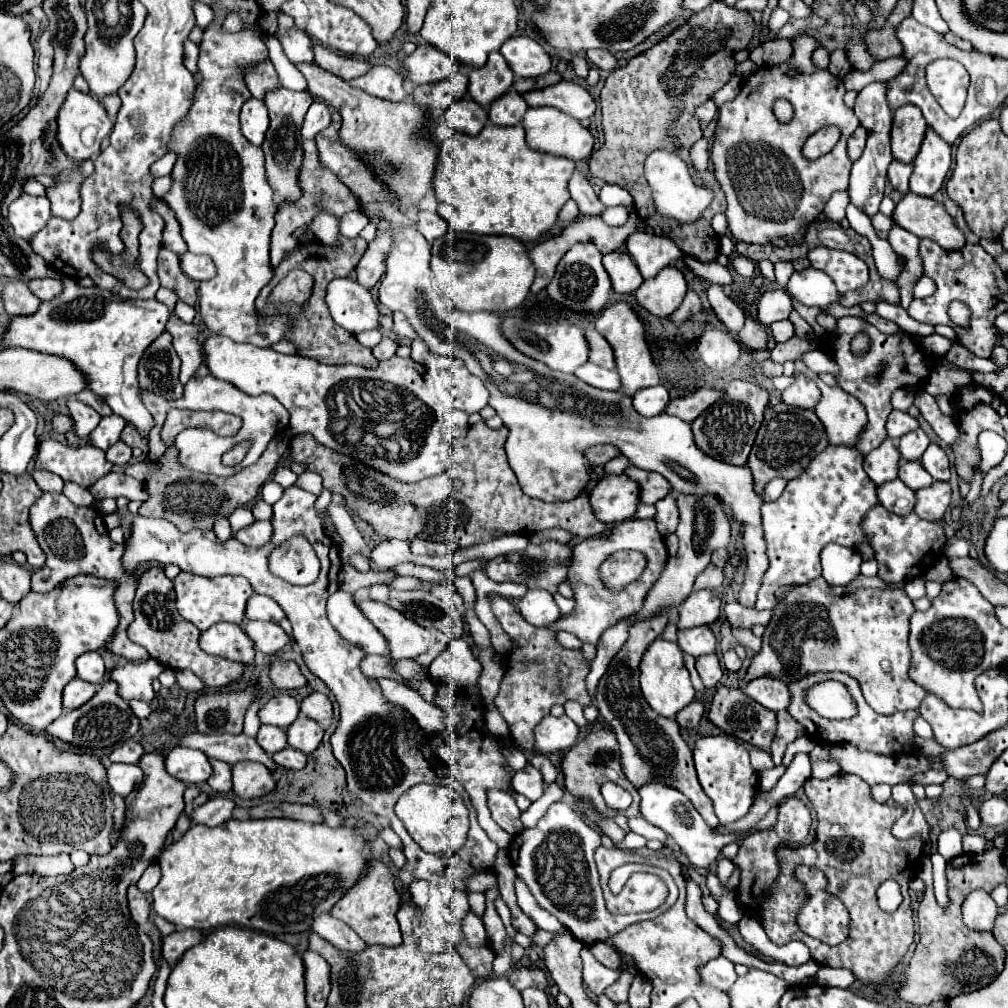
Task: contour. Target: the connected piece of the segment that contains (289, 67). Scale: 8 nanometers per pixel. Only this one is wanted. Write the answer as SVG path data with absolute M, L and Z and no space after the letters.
M267 34L262 35L262 40L268 43L269 59L278 73L280 85L286 89L292 89L292 91L306 91L306 79L302 77L302 73L298 69L294 69L294 65L282 51L280 43L273 36Z

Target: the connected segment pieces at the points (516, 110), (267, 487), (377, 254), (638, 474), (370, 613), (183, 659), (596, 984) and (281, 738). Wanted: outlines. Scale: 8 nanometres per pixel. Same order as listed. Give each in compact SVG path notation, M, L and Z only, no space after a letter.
M508 91L504 97L490 105L490 121L494 125L518 125L526 113L528 105L516 91Z
M271 480L263 485L261 496L266 503L273 505L282 497L283 493L284 489Z
M369 217L369 220L376 223L378 229L380 229L378 235L382 235L382 243L380 241L370 243L366 253L362 255L360 263L356 265L356 279L366 289L372 289L380 281L380 277L384 275L384 255L388 253L388 249L392 245L390 243L392 241L390 223L377 217Z
M628 465L624 469L624 475L628 475L632 481L640 487L640 501L646 505L654 505L662 497L670 493L670 483L660 473L650 473L644 469L638 469L634 465Z
M372 599L358 601L364 615L374 623L374 627L386 637L392 653L392 659L414 659L428 651L432 643L432 633L418 623L410 621L402 613L390 609L388 605L376 603Z
M152 567L150 571L146 571L140 579L140 585L138 585L136 597L134 597L134 621L128 627L128 639L132 643L146 647L148 653L152 655L152 659L162 663L164 667L180 669L180 671L190 669L210 689L222 689L222 687L242 679L242 675L244 675L242 663L214 657L200 649L200 645L198 645L200 629L194 623L180 617L180 613L176 609L176 601L174 601L174 585L164 575L164 571L158 567Z
M588 947L582 949L582 963L584 963L584 983L594 995L602 995L606 987L610 987L620 977L620 969L604 967L600 961L594 959Z
M262 725L256 735L256 741L268 755L274 755L276 751L280 751L282 747L288 745L286 731L280 727L274 727L274 725Z

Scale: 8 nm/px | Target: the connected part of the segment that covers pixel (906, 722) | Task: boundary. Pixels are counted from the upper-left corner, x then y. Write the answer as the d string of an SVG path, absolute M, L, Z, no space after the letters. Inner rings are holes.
M814 673L814 677L810 675L810 677L806 677L806 679L798 681L798 683L792 683L790 685L790 693L792 693L792 703L788 707L788 713L798 723L802 723L810 733L816 733L818 731L818 743L832 745L832 743L846 741L846 743L858 745L862 749L874 749L876 753L888 753L888 755L900 753L900 751L910 751L912 749L912 721L916 719L918 711L906 711L906 713L894 713L894 715L878 715L864 701L864 695L860 691L858 681L850 679L844 673ZM826 679L842 681L846 685L846 689L850 689L850 695L854 697L854 703L858 705L858 713L854 717L850 717L850 719L824 719L824 717L818 717L814 711L804 709L804 689L810 689L810 685L816 685L818 681L826 681Z

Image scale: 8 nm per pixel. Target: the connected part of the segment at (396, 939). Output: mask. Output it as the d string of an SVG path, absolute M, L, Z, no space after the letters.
M374 861L368 875L364 879L360 879L330 911L332 917L344 921L346 925L350 925L368 945L384 945L384 947L396 947L402 943L402 935L400 935L400 927L398 927L398 919L396 913L400 909L400 897L396 893L394 887L394 875L390 873L390 869L380 863Z

